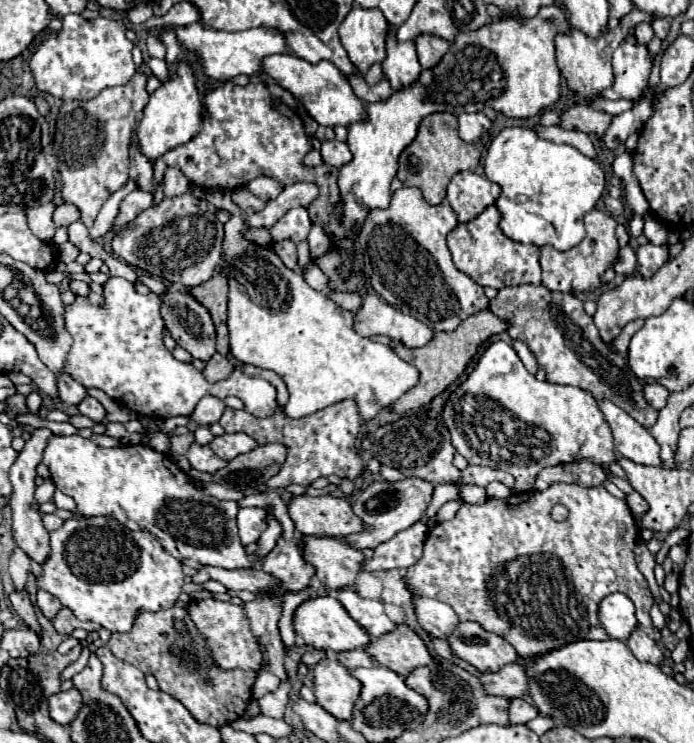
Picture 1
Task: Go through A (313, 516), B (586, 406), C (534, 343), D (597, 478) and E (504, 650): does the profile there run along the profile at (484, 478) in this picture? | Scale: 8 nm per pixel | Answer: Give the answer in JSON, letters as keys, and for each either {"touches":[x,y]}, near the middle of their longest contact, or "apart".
{"A":"apart","B":{"touches":[496,467]},"C":"apart","D":"apart","E":"apart"}

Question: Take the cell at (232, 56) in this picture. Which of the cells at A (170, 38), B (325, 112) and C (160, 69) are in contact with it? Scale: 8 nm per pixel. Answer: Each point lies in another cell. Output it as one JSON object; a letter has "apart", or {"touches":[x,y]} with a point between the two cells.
{"A":{"touches":[177,37]},"B":{"touches":[271,55]},"C":"apart"}

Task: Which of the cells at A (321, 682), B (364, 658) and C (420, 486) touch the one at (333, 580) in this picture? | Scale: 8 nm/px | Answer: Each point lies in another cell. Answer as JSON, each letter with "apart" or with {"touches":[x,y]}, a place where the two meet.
{"A":"apart","B":"apart","C":{"touches":[351,545]}}

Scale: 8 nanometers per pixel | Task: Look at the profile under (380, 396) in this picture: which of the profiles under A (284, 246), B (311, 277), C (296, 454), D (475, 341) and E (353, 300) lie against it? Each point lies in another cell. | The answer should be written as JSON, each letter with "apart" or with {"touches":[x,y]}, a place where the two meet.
{"A":{"touches":[280,259]},"B":{"touches":[310,285]},"C":{"touches":[326,407]},"D":{"touches":[412,365]},"E":{"touches":[337,303]}}

